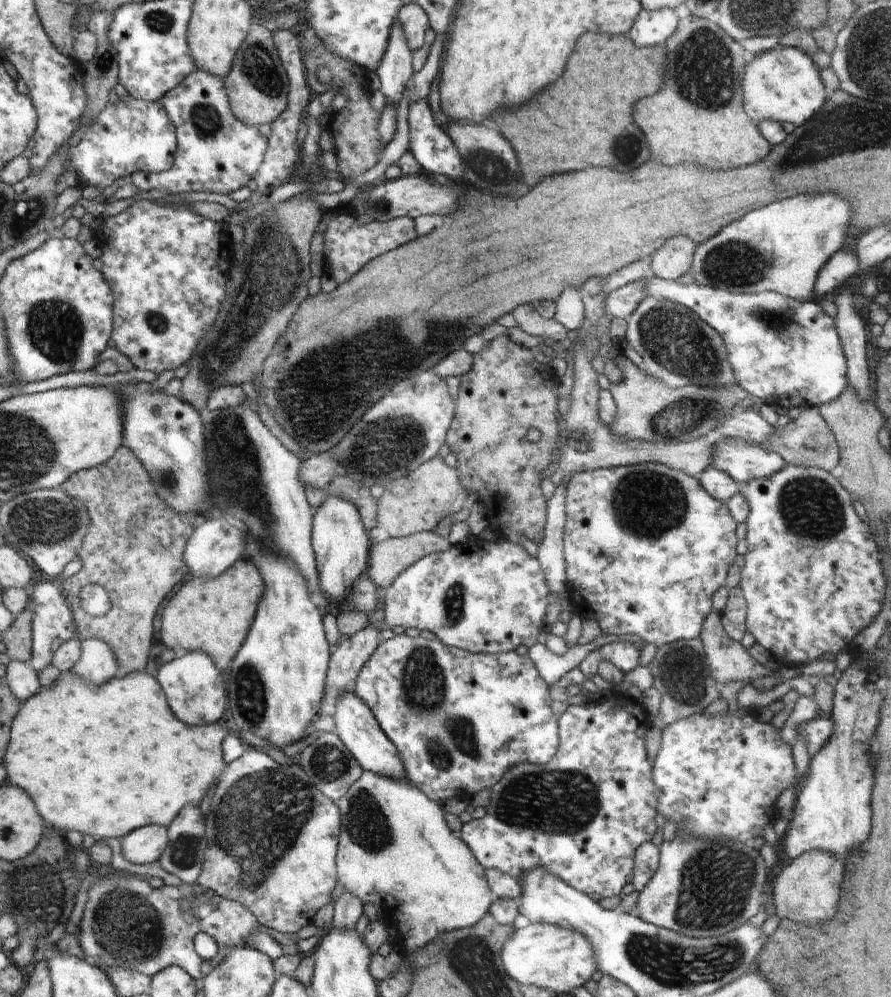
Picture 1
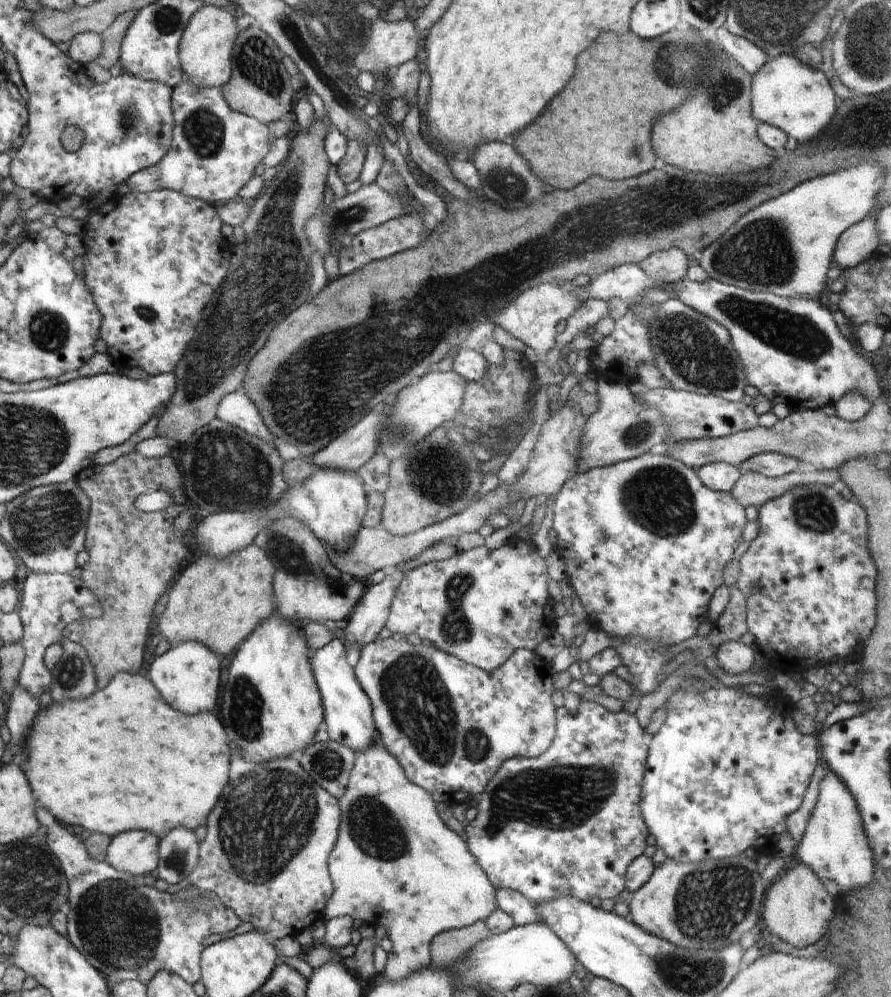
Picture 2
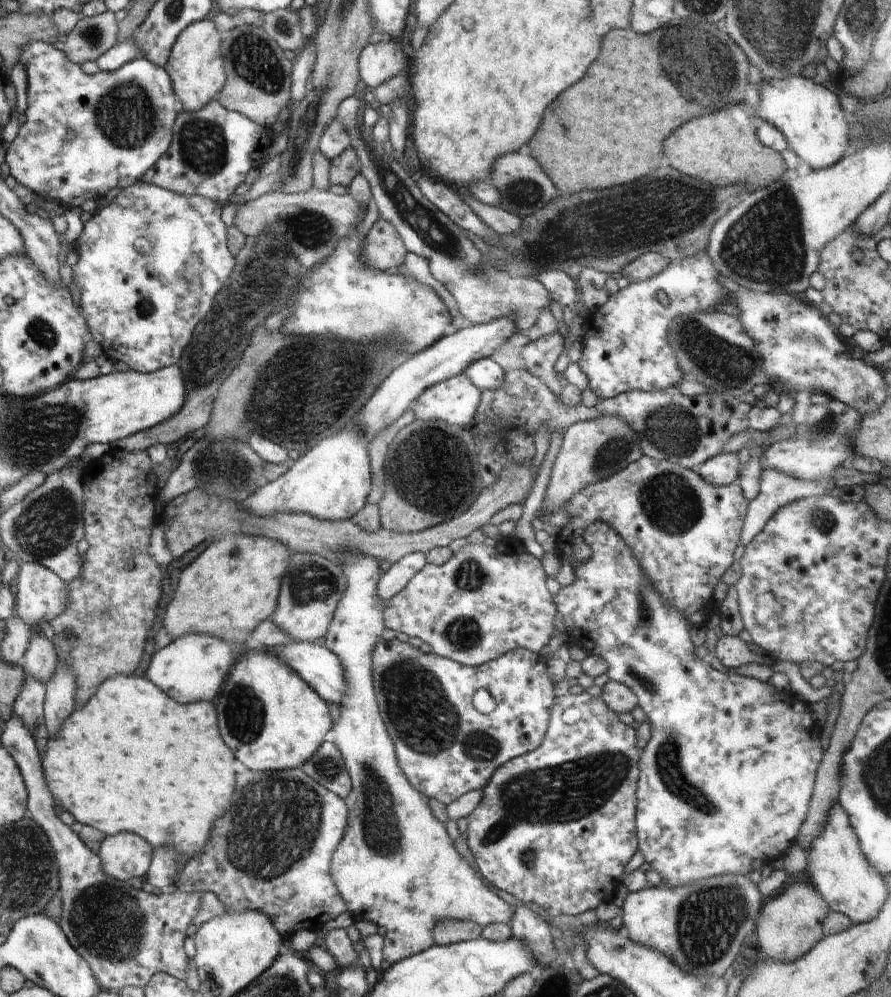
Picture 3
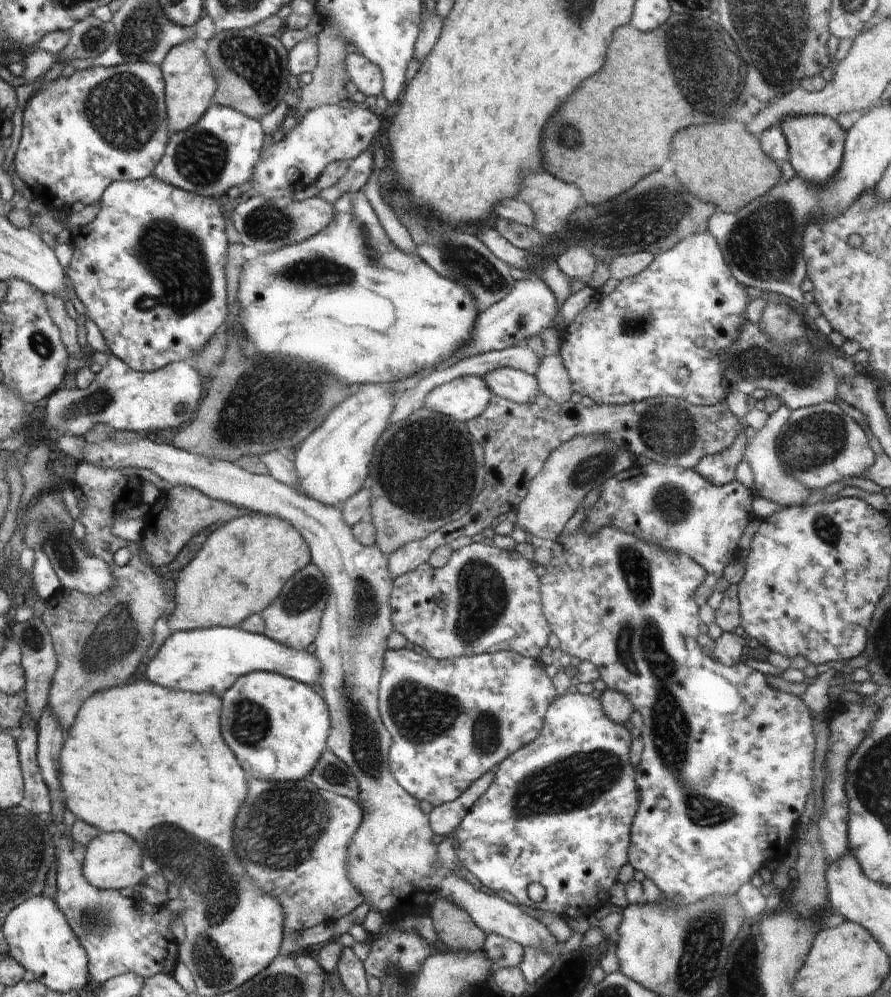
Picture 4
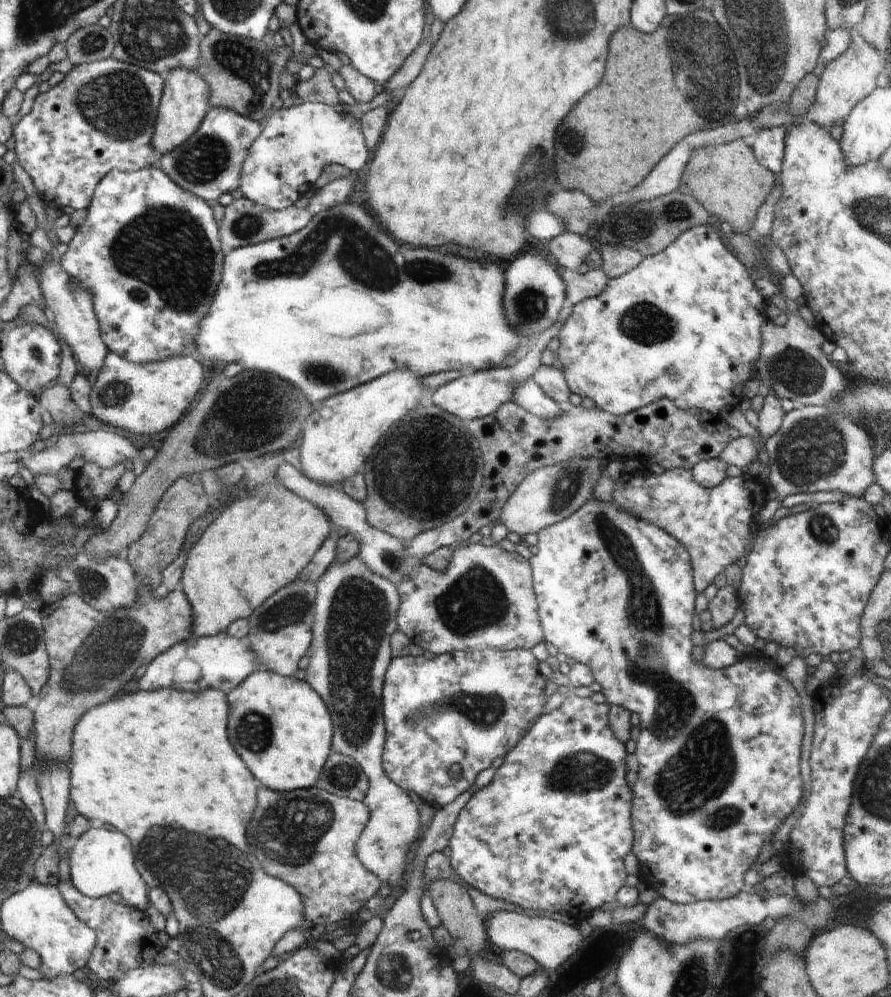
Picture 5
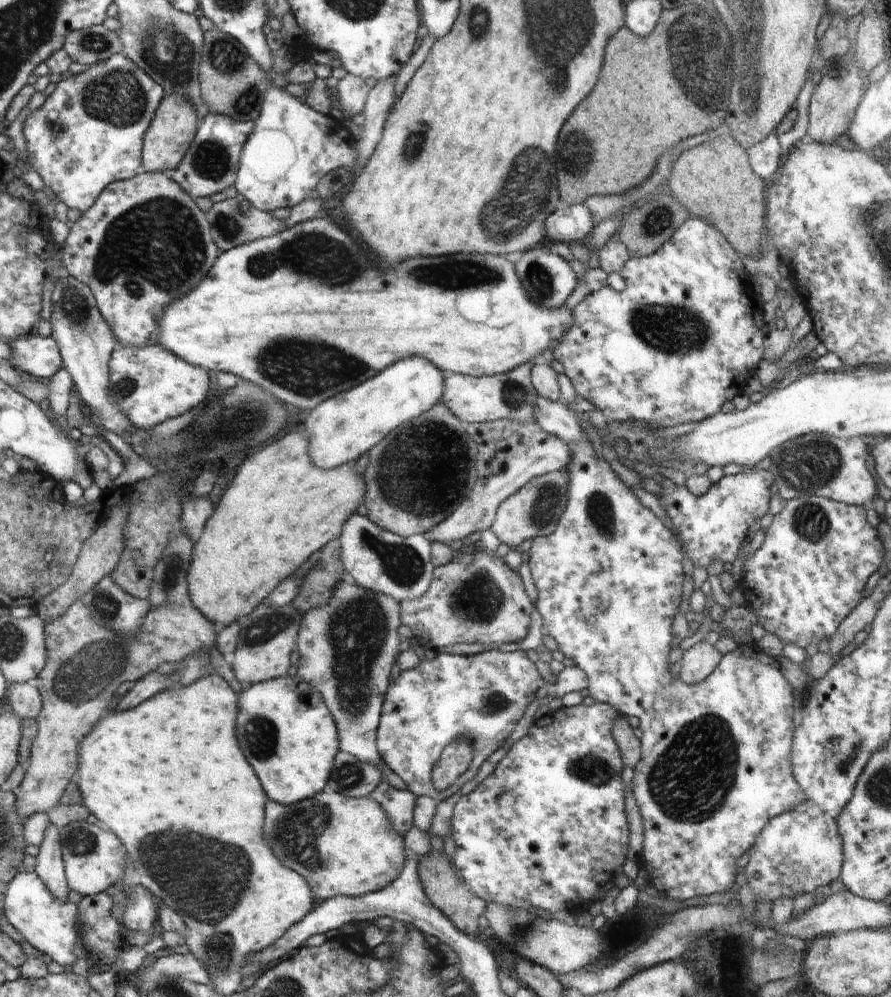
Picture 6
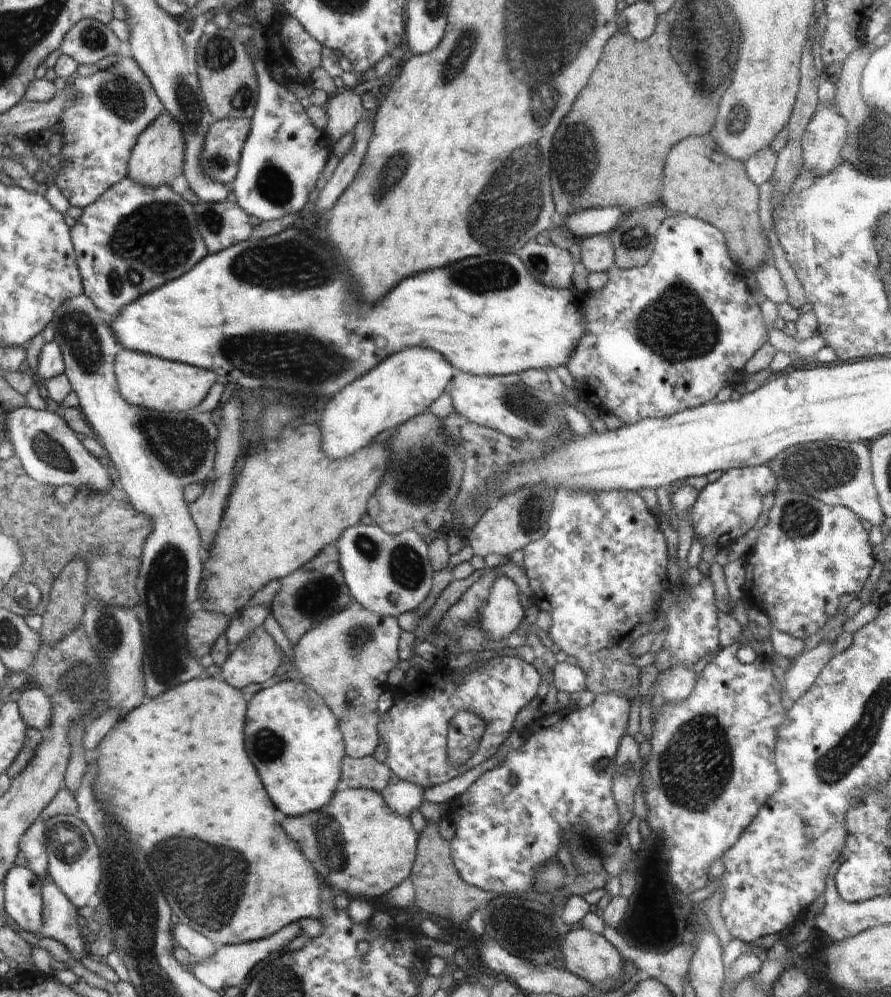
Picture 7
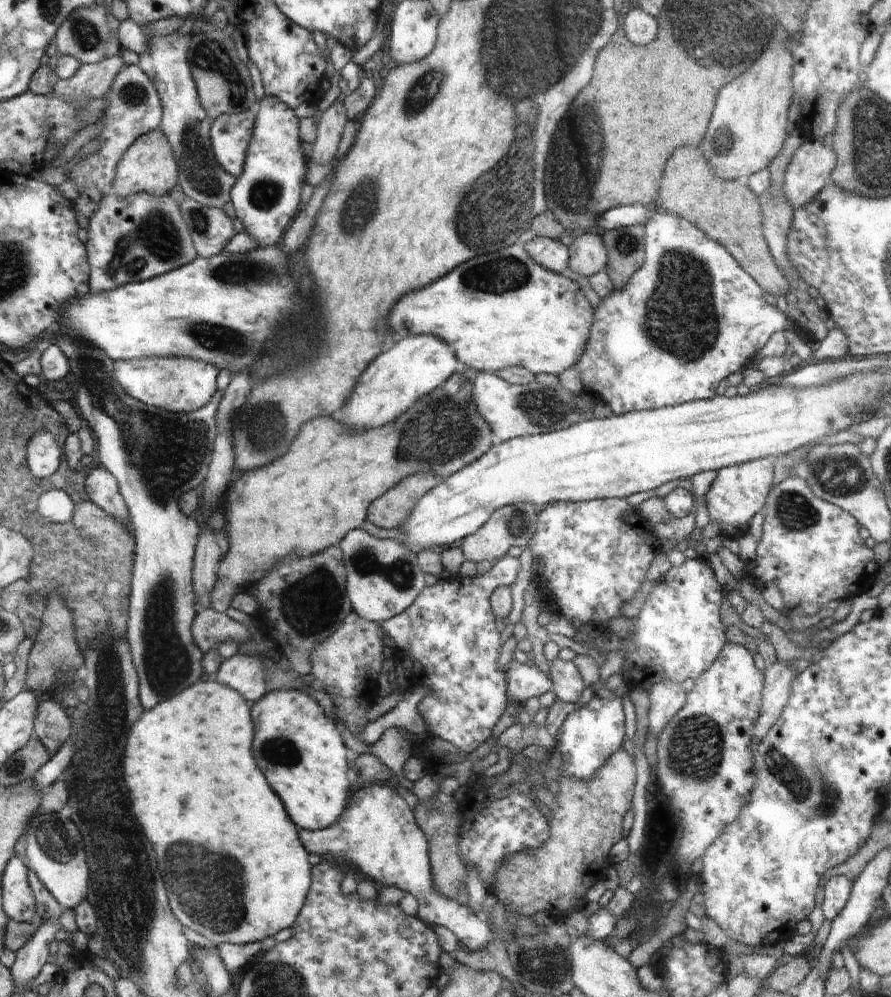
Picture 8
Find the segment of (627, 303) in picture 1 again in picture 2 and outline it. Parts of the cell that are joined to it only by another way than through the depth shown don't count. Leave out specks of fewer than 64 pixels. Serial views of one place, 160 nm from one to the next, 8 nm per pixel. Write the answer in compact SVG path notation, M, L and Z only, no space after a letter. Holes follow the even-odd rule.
M592 299L583 304L568 320L568 325L562 333L555 337L557 346L562 348L570 343L578 334L584 334L587 328L593 326L608 313L608 301Z

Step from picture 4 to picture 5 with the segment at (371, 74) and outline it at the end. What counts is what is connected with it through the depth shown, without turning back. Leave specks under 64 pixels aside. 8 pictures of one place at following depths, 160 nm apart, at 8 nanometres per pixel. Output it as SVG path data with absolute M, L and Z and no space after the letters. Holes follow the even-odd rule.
M330 51L318 52L319 56L337 71L346 83L345 89L358 101L370 102L376 96L376 83L367 76L361 75L351 64L343 64L336 54Z

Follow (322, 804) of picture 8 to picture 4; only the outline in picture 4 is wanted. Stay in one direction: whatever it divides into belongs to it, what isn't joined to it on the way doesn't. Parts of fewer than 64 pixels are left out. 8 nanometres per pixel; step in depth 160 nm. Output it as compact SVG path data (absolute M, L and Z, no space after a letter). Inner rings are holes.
M254 671L240 677L234 685L222 693L222 702L226 702L226 710L222 710L222 726L226 726L226 742L234 746L234 754L242 758L242 766L246 766L246 774L260 780L302 780L312 772L325 752L326 738L331 732L329 707L325 699L306 683L296 679L271 673Z

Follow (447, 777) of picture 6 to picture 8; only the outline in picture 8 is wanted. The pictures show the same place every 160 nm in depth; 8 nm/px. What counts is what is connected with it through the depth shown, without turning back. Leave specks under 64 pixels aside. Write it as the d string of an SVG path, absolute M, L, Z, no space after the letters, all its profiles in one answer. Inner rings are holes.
M506 556L493 563L484 574L471 577L450 577L440 579L437 584L425 586L414 602L400 614L381 622L384 636L390 636L395 648L408 655L413 662L413 670L420 675L420 684L430 689L417 706L425 721L427 732L434 737L453 744L458 751L470 754L482 742L492 736L492 728L506 710L507 684L505 668L500 670L498 658L501 654L501 635L494 623L495 614L491 609L491 594L498 587L510 587L520 570L518 559Z

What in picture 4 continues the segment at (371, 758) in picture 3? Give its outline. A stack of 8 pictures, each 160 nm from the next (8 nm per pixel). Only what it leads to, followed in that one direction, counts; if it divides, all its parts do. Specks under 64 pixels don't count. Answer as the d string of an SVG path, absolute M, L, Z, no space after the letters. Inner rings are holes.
M142 437L129 443L118 443L114 439L106 439L103 443L87 443L86 453L79 462L104 465L108 468L140 467L152 470L174 485L186 485L197 488L202 494L220 502L242 507L247 511L270 515L290 523L308 543L313 563L325 574L329 586L328 604L321 618L321 630L314 641L316 652L322 663L321 686L325 694L325 702L329 707L329 717L333 718L333 728L329 736L329 749L342 762L345 762L357 778L359 795L358 804L362 809L362 822L356 828L347 846L347 877L354 888L360 892L369 905L370 910L386 912L389 907L401 900L410 900L414 910L420 910L422 916L428 916L429 910L440 897L452 901L457 907L465 910L474 924L484 934L494 933L517 942L520 946L533 946L546 949L557 958L562 943L555 940L548 929L536 918L528 915L520 905L512 904L494 893L482 892L475 888L469 879L455 865L444 865L439 861L437 845L432 841L434 831L431 829L428 815L420 809L417 798L408 794L395 780L388 766L389 748L392 744L391 734L384 726L379 713L378 693L384 653L387 649L388 635L393 631L391 608L389 603L392 592L392 580L388 572L388 559L374 544L363 545L346 524L341 508L333 508L304 496L296 488L280 482L272 475L252 474L236 462L222 459L209 459L172 446L167 438Z

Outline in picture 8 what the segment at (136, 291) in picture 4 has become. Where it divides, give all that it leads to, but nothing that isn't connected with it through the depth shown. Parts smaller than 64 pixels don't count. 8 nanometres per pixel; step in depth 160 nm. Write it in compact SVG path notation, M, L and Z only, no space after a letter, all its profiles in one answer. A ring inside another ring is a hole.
M110 193L104 195L99 202L97 211L89 218L86 246L89 262L93 266L90 277L92 292L113 291L122 285L142 282L184 266L197 257L186 223L182 220L179 204L170 195L155 197L148 193L136 193L128 197Z

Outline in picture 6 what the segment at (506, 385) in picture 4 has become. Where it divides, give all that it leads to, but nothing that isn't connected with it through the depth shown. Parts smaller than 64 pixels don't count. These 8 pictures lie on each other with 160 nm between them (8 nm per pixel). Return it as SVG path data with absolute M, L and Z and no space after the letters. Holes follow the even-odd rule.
M538 395L535 398L533 414L535 421L542 430L570 445L571 461L565 470L569 474L569 498L564 514L561 516L556 530L545 537L536 537L529 550L529 565L533 576L534 586L537 590L535 608L542 617L542 632L556 640L557 650L564 656L572 658L575 665L586 674L589 685L589 696L598 703L608 703L620 715L636 716L640 720L642 730L640 760L633 766L632 778L633 795L641 816L643 826L642 848L639 855L640 866L648 872L650 884L654 884L660 892L676 900L690 900L704 894L717 894L723 899L732 885L736 884L736 861L742 854L752 848L759 832L768 824L771 818L792 810L805 800L804 793L791 769L791 750L793 733L797 723L797 713L792 707L792 686L780 673L777 659L766 655L754 644L740 644L732 652L723 656L714 672L702 682L686 684L680 677L672 680L670 665L666 664L666 656L670 654L670 640L672 635L672 622L680 608L682 582L684 570L682 569L681 543L675 534L670 531L654 513L644 507L634 495L632 489L625 485L612 468L602 457L595 455L588 436L581 429L576 413L560 401L551 401Z

